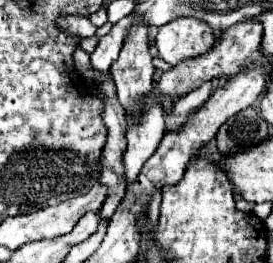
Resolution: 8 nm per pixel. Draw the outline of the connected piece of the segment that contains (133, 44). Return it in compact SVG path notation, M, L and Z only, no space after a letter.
M138 23L138 27L130 27L120 57L110 69L118 99L124 109L128 109L142 95L150 93L154 83L152 81L154 65L152 65L152 55L148 51L150 47L148 31L150 29L146 27L146 23Z

